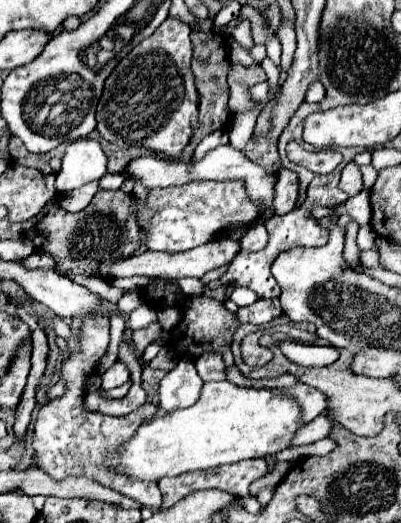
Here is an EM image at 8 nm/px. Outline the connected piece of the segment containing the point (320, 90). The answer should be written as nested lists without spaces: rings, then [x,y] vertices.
[[[316,81],[316,83],[310,85],[310,89],[308,89],[308,93],[306,93],[306,101],[308,101],[308,103],[318,103],[318,101],[324,99],[324,95],[326,95],[324,85],[322,85],[320,81]]]

